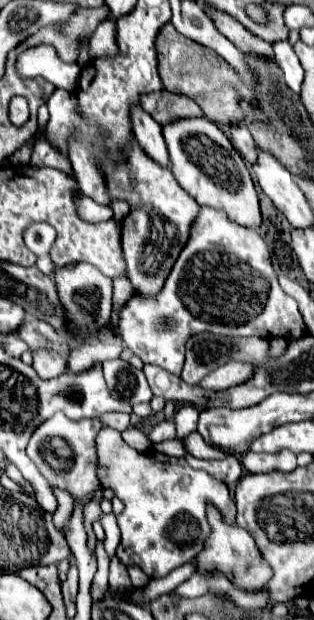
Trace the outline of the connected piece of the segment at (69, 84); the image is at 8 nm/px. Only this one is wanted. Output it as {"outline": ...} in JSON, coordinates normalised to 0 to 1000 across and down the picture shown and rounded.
{"outline":[[[121,73],[70,82],[51,95],[51,115],[80,126],[140,124],[172,134],[172,140],[197,140],[236,147],[255,124],[255,108],[242,102],[204,102],[178,92],[178,82],[153,73]]]}

